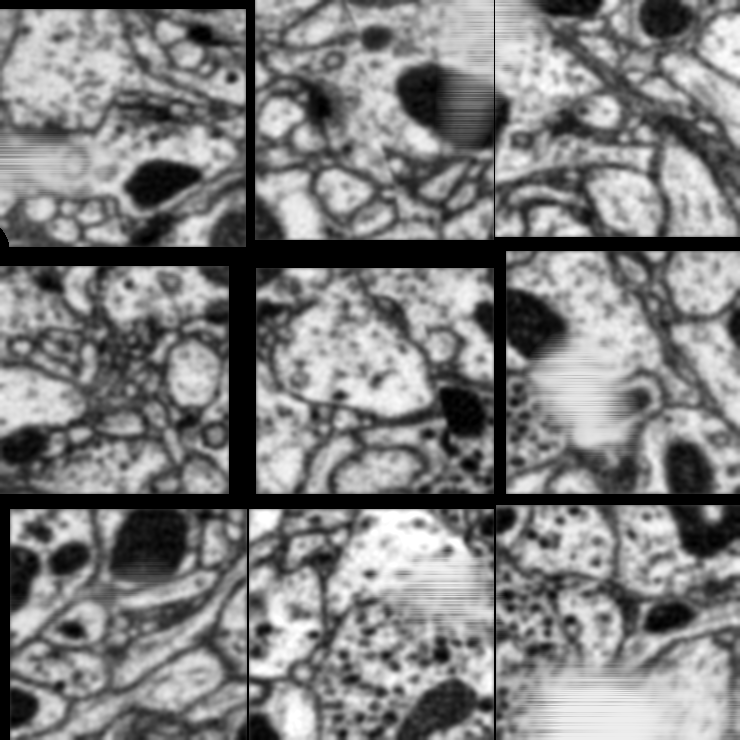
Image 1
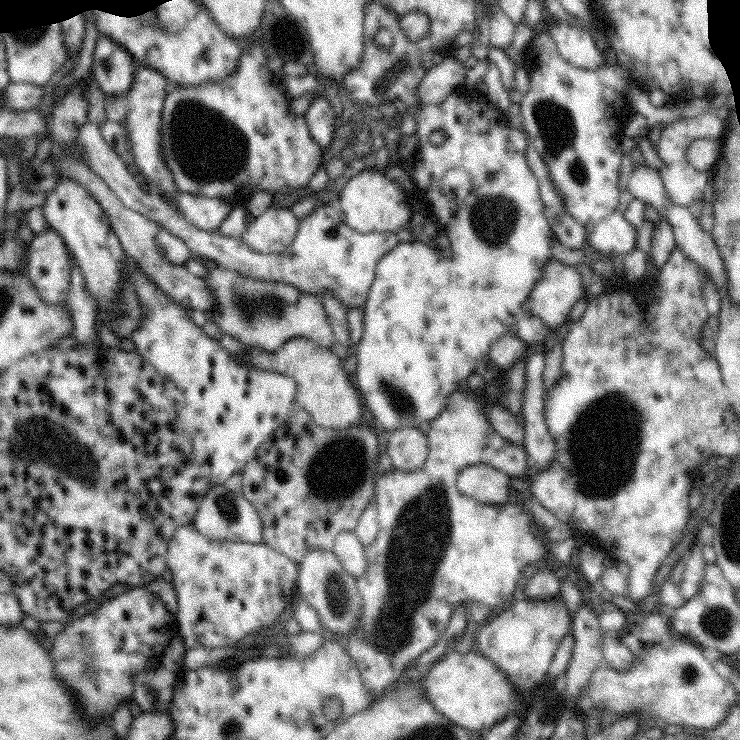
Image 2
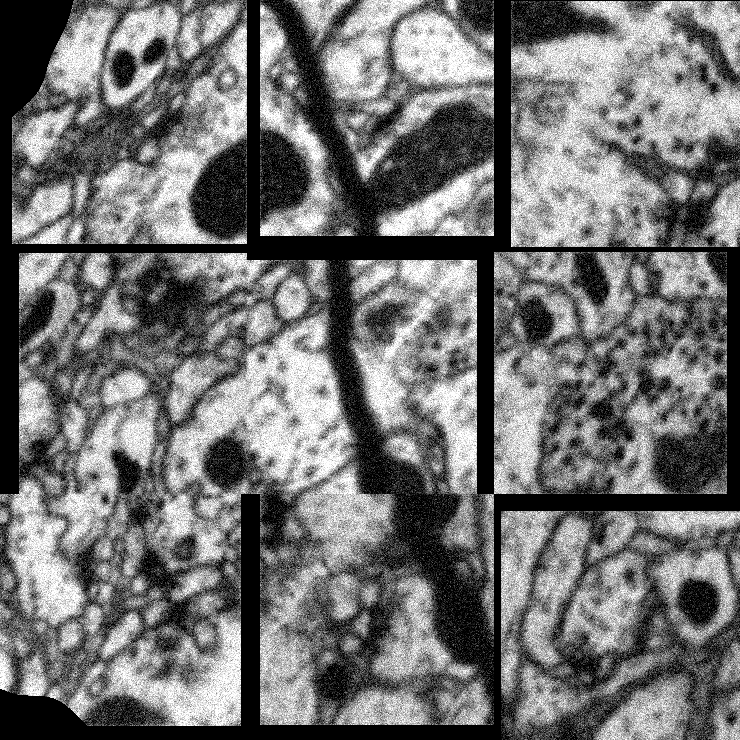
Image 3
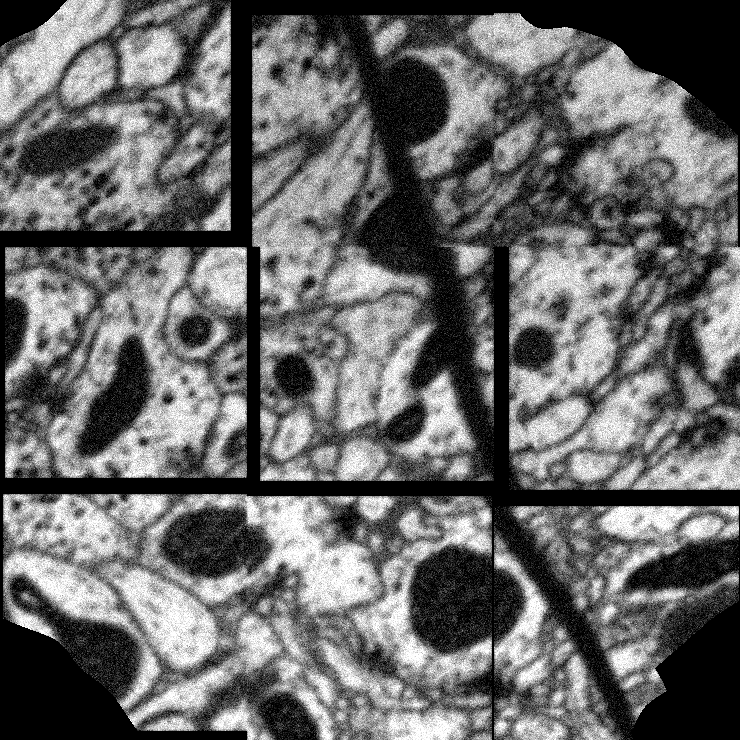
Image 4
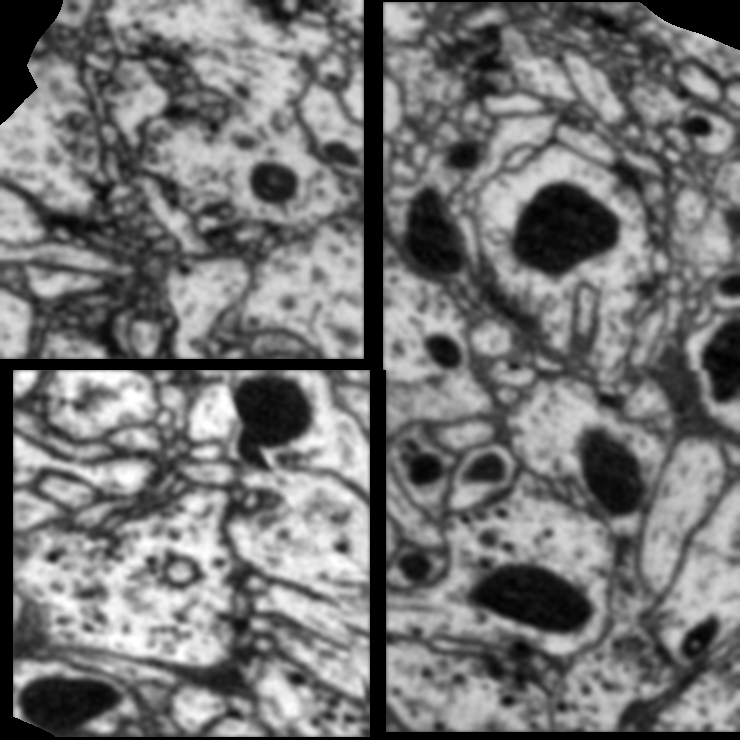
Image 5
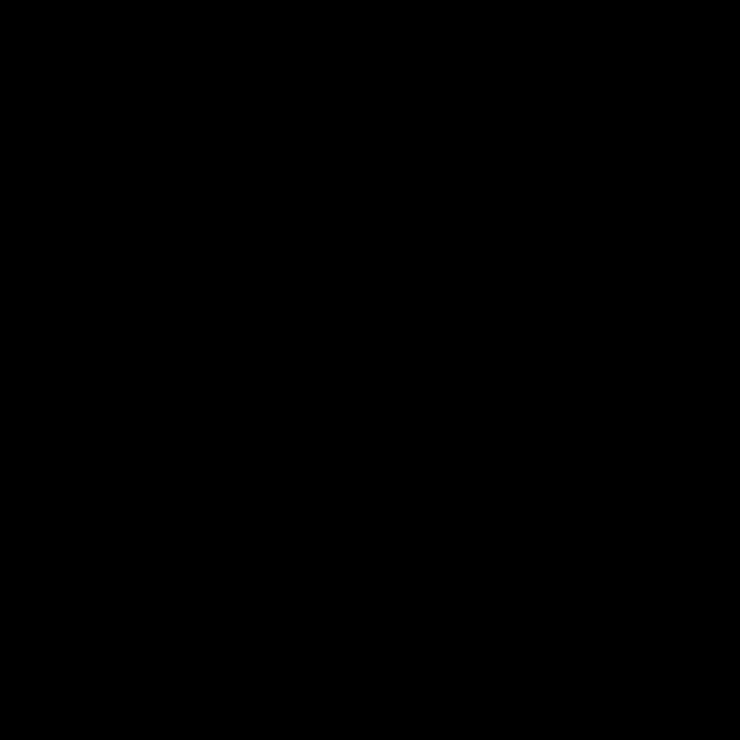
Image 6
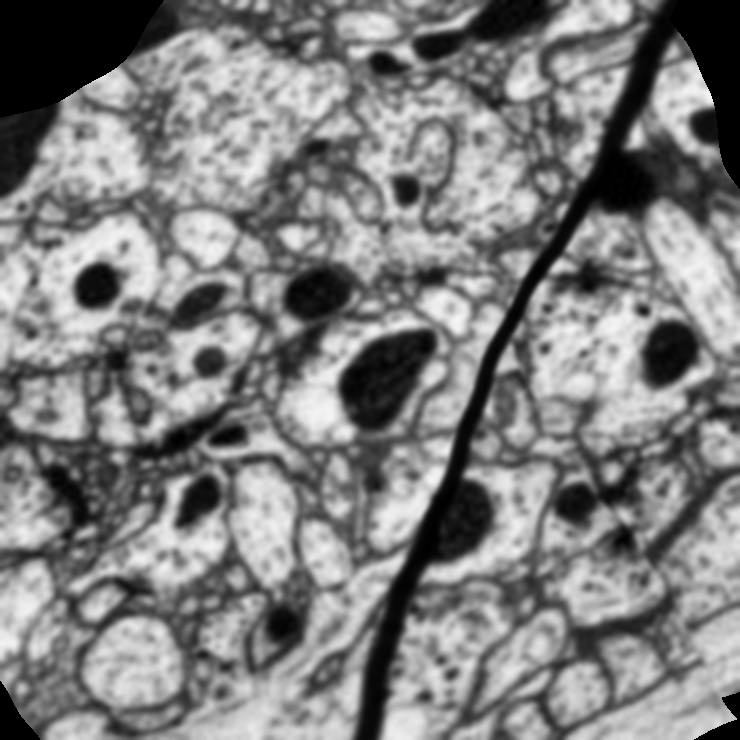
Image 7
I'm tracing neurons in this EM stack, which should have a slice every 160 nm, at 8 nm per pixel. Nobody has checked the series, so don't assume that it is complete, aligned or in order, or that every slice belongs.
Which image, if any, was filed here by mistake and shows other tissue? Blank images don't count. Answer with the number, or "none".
none

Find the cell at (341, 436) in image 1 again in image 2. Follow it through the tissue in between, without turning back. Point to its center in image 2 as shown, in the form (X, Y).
(260, 314)

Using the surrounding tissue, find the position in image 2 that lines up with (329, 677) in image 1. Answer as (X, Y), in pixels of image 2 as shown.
(93, 353)

